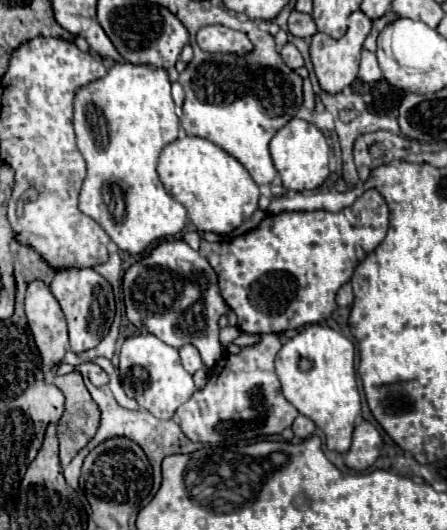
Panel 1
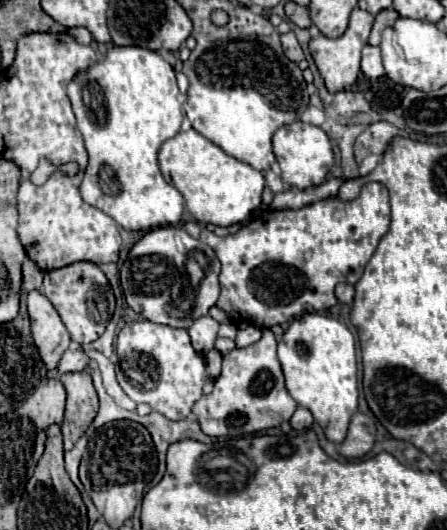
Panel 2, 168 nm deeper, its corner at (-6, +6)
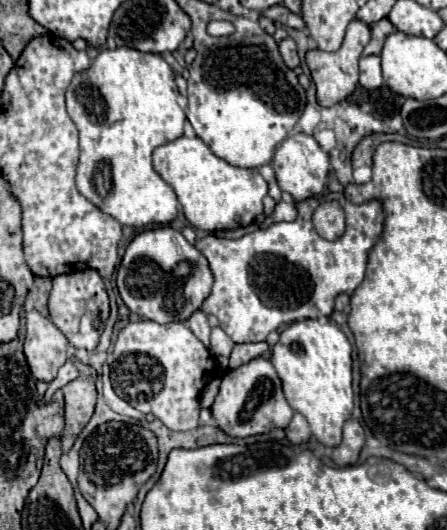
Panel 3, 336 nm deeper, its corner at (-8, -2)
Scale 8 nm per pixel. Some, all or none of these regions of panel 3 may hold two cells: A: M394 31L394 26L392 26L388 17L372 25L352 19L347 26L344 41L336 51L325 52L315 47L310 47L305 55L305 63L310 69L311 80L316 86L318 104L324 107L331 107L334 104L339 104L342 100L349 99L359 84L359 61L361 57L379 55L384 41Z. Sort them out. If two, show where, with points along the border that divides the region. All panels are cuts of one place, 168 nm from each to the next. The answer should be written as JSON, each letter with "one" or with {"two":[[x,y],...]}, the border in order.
{"A":{"two":[[370,25],[370,37],[361,51],[361,56]]}}

